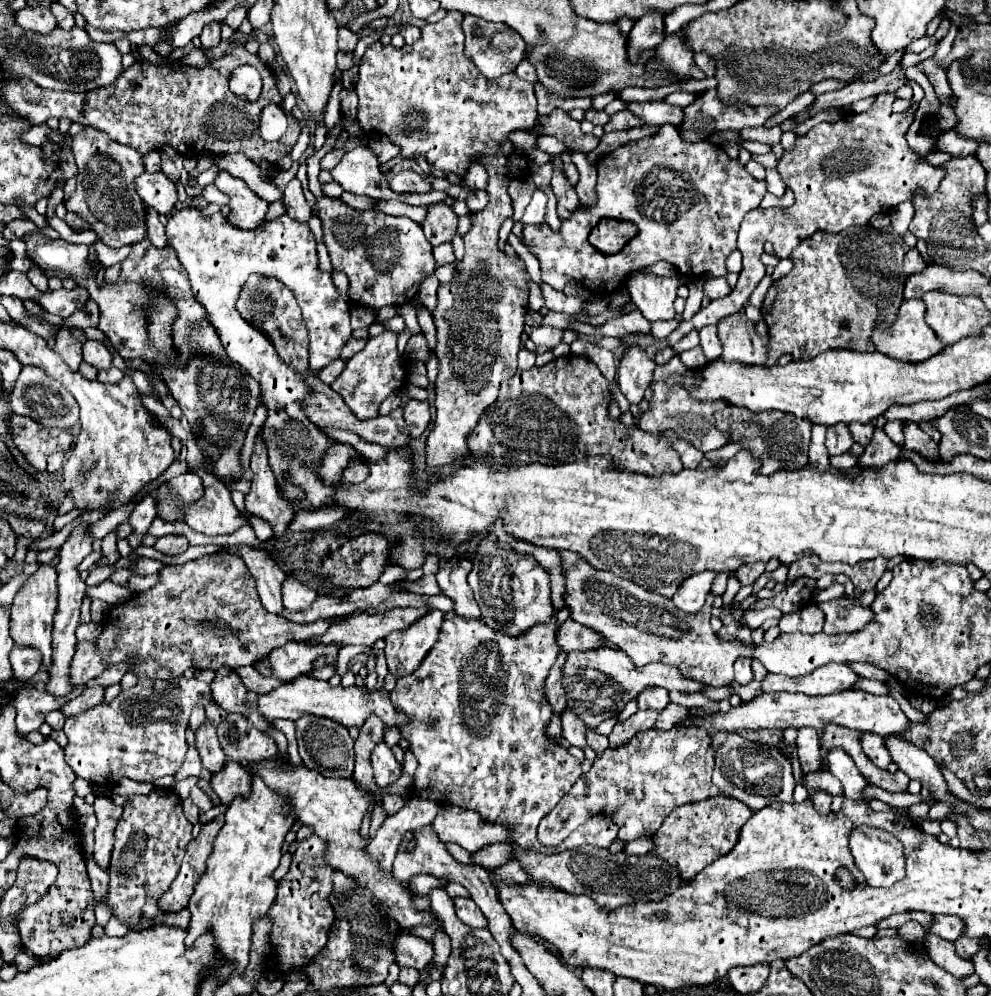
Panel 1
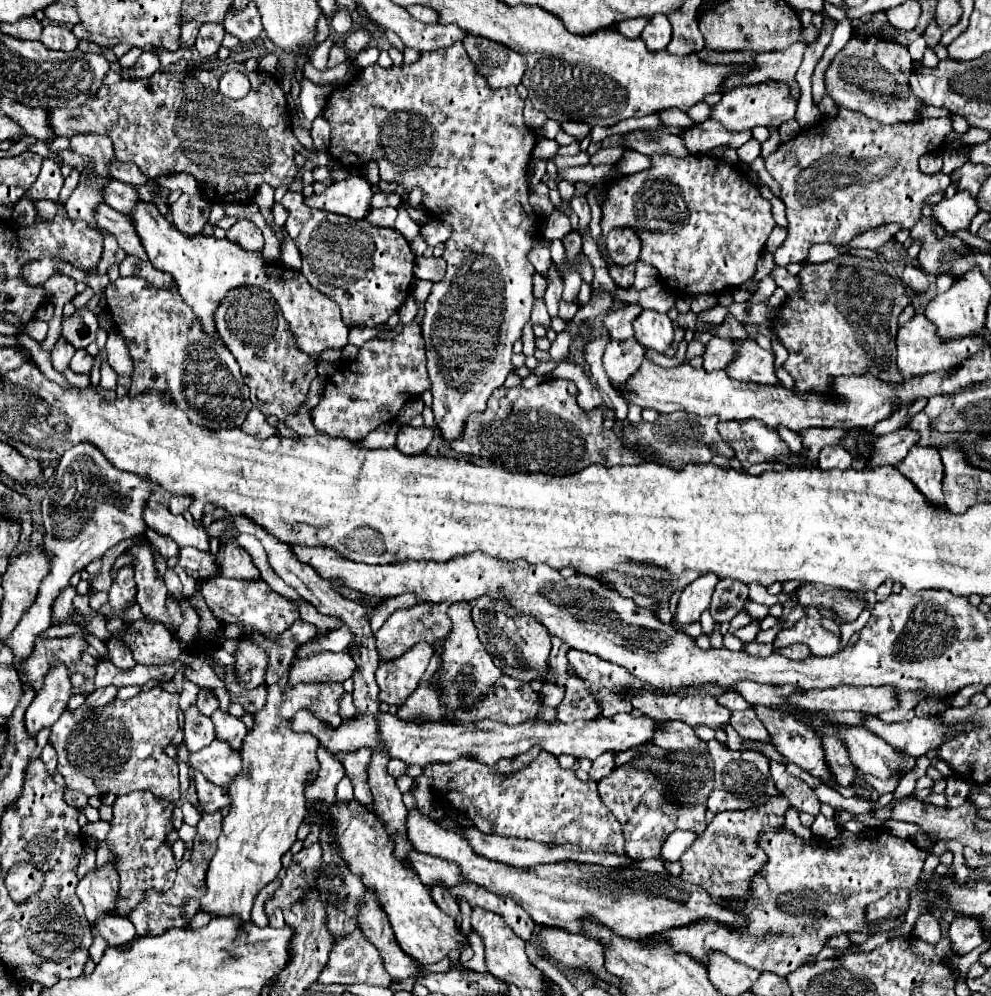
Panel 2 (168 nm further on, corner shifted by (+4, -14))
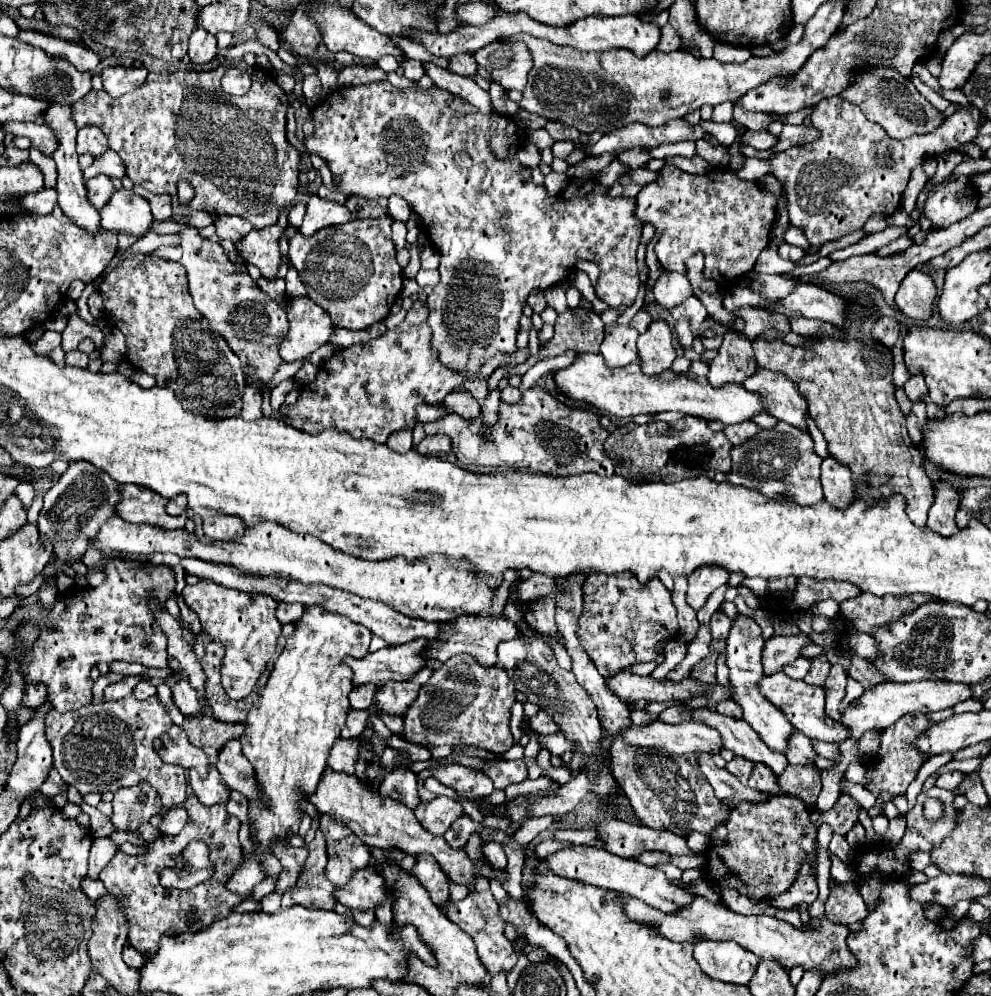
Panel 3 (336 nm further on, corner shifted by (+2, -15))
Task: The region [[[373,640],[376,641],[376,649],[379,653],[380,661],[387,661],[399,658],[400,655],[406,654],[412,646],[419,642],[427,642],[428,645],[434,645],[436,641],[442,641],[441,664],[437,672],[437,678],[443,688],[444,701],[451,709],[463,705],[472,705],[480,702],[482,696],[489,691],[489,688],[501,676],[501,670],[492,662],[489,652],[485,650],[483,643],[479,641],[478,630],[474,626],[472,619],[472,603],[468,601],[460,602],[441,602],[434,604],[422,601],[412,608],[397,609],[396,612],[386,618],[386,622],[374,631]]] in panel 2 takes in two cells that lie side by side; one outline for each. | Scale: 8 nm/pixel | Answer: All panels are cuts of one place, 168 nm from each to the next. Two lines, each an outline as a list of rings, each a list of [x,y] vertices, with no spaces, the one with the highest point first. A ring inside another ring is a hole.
[[[422,601],[412,608],[397,609],[396,612],[389,615],[383,626],[372,634],[373,640],[376,641],[376,649],[379,653],[380,661],[399,658],[400,655],[406,654],[407,650],[410,650],[412,646],[419,642],[427,642],[428,645],[434,645],[436,641],[444,639],[452,627],[451,619],[447,616],[449,606],[449,602],[434,604]]]
[[[460,601],[450,603],[447,616],[451,619],[451,631],[442,639],[441,664],[437,678],[443,688],[444,701],[451,709],[480,702],[482,696],[501,676],[501,670],[492,662],[489,652],[479,641],[478,630],[472,619],[472,603]]]

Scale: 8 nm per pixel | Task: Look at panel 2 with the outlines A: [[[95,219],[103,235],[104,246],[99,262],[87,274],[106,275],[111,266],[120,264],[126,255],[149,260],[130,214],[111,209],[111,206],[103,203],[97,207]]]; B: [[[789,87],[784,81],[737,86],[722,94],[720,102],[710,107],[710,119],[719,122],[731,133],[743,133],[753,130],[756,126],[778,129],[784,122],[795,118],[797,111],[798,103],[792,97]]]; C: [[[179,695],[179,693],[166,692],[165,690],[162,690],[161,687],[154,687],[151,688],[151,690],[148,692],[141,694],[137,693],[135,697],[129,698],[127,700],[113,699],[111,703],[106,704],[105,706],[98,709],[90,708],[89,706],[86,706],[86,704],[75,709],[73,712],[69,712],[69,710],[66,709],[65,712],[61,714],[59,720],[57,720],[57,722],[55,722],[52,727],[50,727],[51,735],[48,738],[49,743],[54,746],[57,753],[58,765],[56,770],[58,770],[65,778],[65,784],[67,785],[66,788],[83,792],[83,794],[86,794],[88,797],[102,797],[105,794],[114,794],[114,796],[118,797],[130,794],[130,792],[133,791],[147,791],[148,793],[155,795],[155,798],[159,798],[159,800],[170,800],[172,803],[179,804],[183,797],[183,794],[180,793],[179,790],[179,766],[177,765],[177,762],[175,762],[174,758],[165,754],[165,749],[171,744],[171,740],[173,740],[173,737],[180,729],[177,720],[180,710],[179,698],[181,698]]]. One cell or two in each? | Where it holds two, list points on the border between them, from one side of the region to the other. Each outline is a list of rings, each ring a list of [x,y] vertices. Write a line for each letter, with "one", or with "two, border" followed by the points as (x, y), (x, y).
A: two, border (102, 233), (112, 233), (126, 254)
B: one
C: one

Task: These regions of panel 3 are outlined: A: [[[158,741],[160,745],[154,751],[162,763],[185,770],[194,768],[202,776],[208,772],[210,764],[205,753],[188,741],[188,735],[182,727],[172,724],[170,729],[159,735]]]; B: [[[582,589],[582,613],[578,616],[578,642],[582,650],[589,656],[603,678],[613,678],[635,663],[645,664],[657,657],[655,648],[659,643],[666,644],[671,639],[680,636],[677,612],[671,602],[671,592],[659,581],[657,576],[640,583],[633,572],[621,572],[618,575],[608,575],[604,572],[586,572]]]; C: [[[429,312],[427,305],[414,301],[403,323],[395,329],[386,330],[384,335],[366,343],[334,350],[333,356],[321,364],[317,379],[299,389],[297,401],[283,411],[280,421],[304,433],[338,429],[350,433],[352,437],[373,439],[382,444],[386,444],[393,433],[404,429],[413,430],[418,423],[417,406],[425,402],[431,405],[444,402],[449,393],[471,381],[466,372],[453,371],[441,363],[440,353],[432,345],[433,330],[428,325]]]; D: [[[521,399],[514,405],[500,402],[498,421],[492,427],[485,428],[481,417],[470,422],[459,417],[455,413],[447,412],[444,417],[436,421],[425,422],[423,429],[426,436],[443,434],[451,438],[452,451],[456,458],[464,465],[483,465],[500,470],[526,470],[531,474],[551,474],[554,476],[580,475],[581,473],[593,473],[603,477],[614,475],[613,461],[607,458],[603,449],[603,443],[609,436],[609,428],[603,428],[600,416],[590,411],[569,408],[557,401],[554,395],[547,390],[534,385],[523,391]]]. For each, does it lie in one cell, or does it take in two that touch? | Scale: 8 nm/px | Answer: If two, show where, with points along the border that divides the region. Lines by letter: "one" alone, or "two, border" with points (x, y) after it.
A: one
B: one
C: one
D: one

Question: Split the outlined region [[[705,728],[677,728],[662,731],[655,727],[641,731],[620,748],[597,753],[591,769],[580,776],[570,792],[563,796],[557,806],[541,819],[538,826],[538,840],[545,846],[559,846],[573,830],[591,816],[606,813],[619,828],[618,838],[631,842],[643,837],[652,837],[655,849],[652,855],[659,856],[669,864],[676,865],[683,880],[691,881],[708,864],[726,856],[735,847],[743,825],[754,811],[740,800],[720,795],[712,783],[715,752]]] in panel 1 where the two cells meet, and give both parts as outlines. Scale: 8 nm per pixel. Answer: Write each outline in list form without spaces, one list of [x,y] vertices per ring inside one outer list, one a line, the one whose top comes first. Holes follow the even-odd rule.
[[[655,727],[641,731],[620,748],[597,753],[591,769],[580,776],[570,792],[563,796],[557,806],[541,819],[538,826],[538,840],[545,846],[559,846],[573,830],[582,825],[591,816],[606,813],[619,828],[618,838],[631,842],[643,837],[652,837],[657,833],[670,812],[684,804],[701,802],[720,796],[719,789],[712,783],[715,765],[715,752],[710,746],[711,739],[705,728],[677,728],[662,731]]]
[[[720,795],[701,802],[684,804],[670,812],[661,828],[652,836],[655,844],[652,855],[676,865],[683,880],[691,881],[708,864],[731,852],[737,844],[743,825],[753,814],[751,808],[730,796]]]

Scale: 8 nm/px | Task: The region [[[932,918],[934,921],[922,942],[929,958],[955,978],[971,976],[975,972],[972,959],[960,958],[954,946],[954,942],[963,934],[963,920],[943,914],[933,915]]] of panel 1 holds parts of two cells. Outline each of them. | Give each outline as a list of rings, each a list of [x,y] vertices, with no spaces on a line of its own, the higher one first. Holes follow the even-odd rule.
[[[937,914],[933,915],[934,921],[930,926],[930,933],[936,934],[947,940],[948,942],[954,943],[964,931],[964,922],[959,917],[953,917],[951,915]]]
[[[930,932],[925,935],[924,939],[923,948],[928,952],[929,958],[955,978],[965,978],[975,972],[972,959],[960,958],[956,954],[954,943]]]

